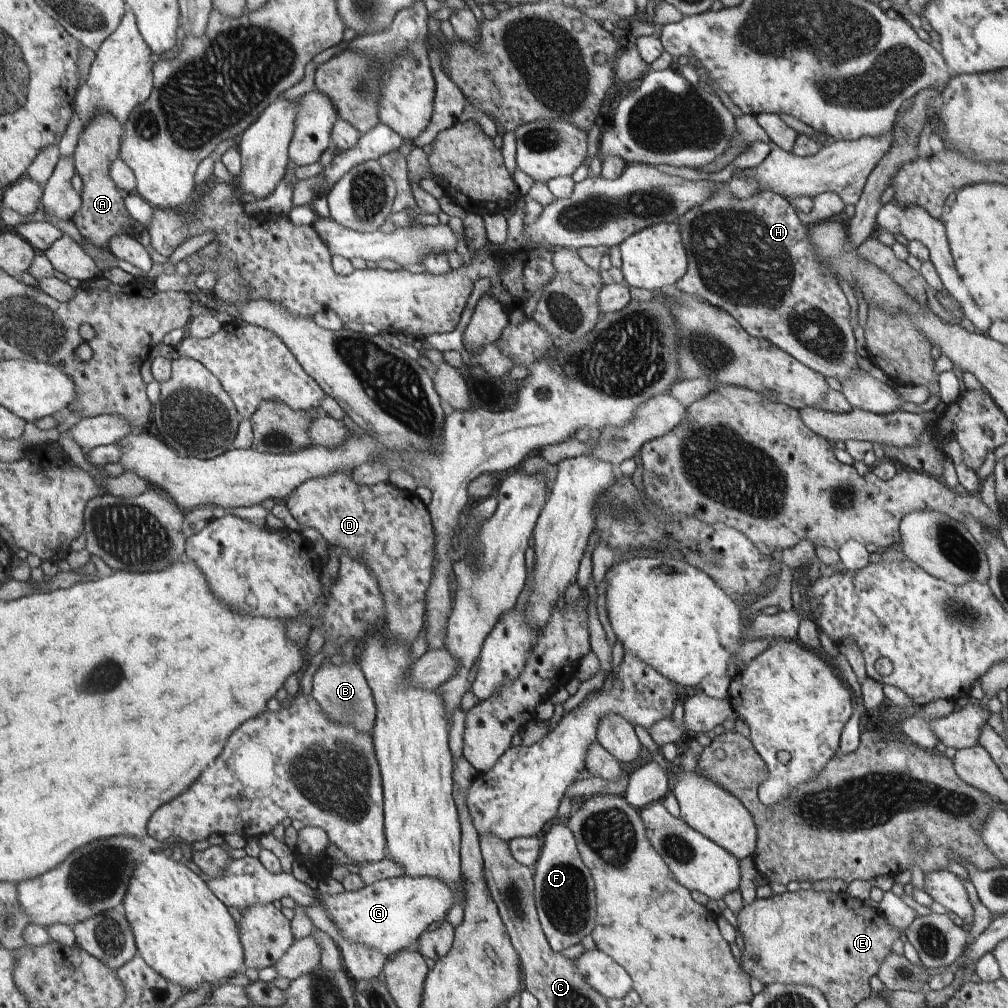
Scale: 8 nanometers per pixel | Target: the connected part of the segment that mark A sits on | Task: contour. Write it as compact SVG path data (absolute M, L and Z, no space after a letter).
M100 112L100 116L90 120L83 128L73 155L75 172L83 182L80 193L82 205L71 221L76 224L84 240L92 242L103 250L108 250L111 240L116 235L132 234L134 237L126 194L116 185L111 176L112 164L120 156L123 126L110 112Z

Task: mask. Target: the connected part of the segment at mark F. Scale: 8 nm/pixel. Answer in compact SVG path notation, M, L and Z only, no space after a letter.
M554 824L542 836L543 846L536 862L535 905L544 933L555 952L580 942L592 934L597 926L598 900L595 894L595 880L591 870L584 864L578 850L575 834L564 824Z

